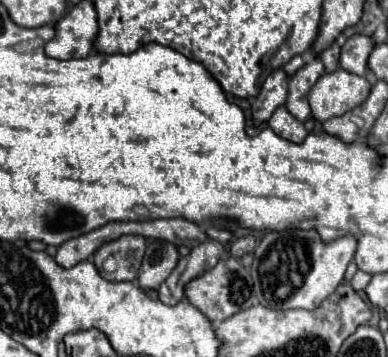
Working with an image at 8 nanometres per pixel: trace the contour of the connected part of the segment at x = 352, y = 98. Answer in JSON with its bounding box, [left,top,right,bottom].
[308,69,370,123]

